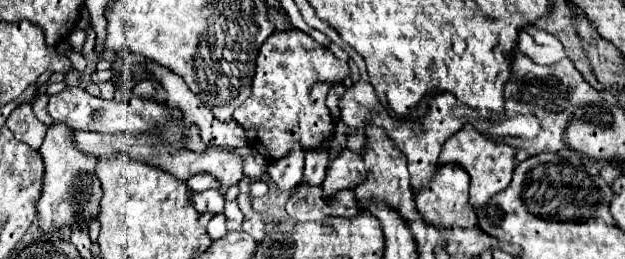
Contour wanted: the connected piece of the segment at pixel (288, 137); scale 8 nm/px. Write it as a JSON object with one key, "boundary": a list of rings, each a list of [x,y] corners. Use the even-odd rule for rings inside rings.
{"boundary":[[[297,28],[291,32],[275,32],[259,50],[253,92],[245,104],[233,112],[233,118],[245,128],[247,140],[267,162],[287,156],[297,142],[303,152],[319,150],[335,140],[335,122],[325,106],[329,88],[343,84],[349,76],[349,64],[337,60],[309,34]]]}

